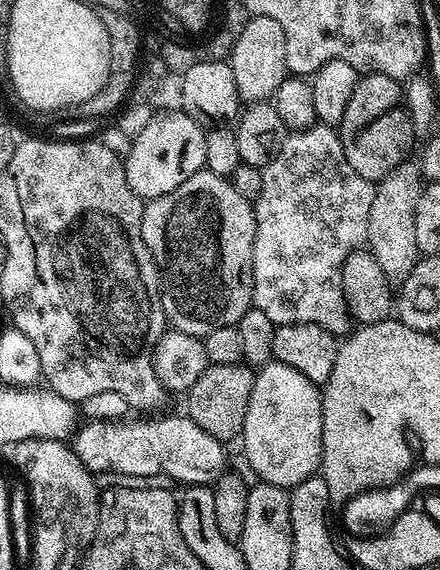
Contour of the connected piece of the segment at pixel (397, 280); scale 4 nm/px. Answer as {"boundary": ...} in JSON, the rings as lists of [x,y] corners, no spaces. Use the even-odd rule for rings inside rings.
{"boundary":[[[406,164],[381,179],[375,186],[370,220],[367,221],[367,248],[379,260],[390,283],[401,284],[415,268],[419,251],[415,244],[415,208],[423,189],[422,167]]]}

